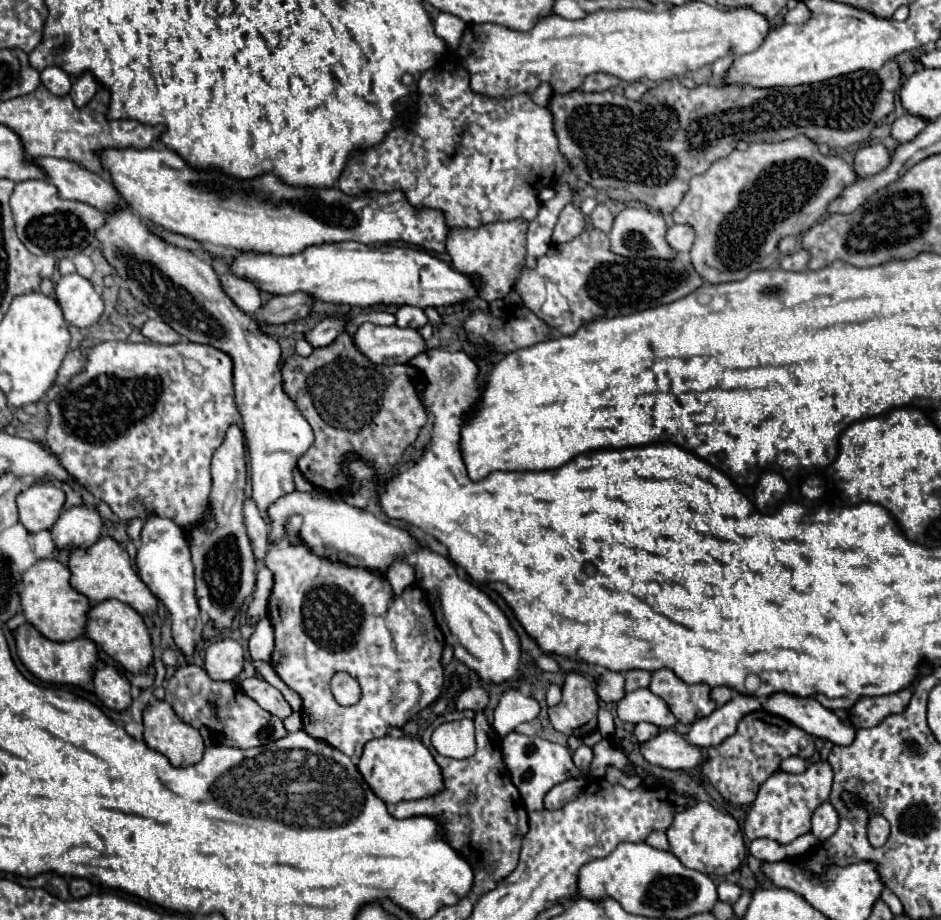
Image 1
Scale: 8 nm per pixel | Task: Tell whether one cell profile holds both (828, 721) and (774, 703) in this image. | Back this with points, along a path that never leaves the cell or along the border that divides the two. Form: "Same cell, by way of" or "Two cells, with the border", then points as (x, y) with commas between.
Same cell, by way of (824, 715), (812, 724)

